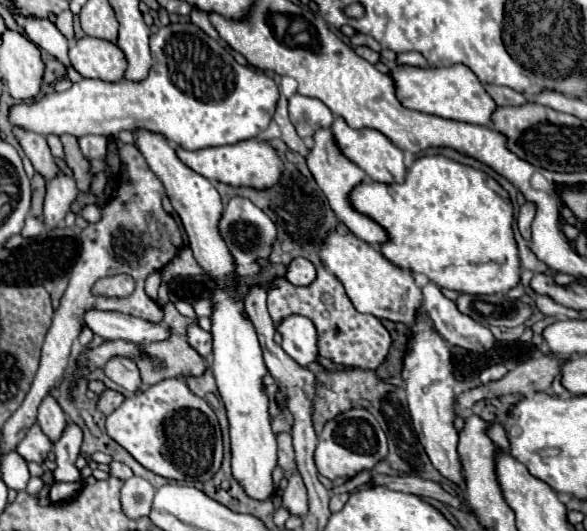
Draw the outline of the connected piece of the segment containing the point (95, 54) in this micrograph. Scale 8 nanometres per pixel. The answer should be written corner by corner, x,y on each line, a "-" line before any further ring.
83,37
69,47
69,61
81,77
101,81
121,81
127,67
125,55
115,43
95,37

